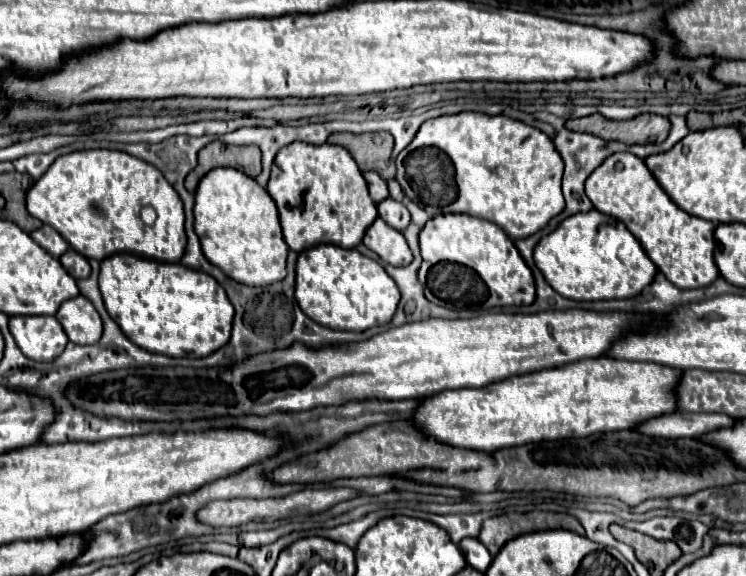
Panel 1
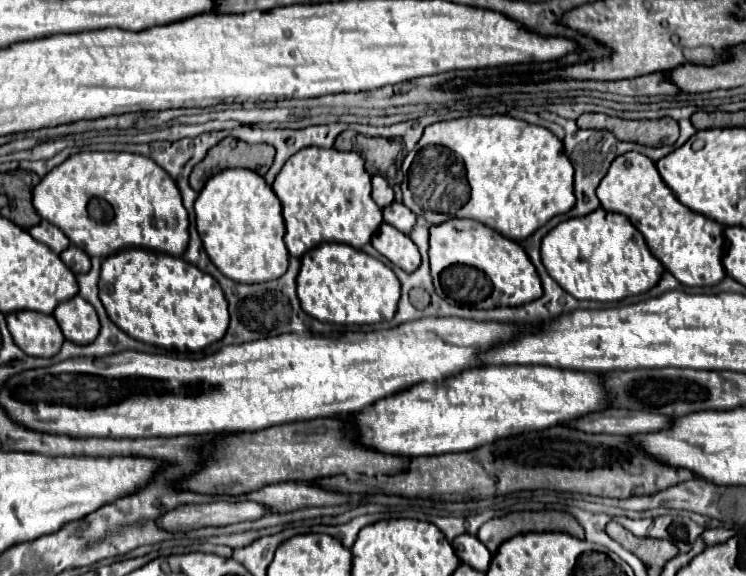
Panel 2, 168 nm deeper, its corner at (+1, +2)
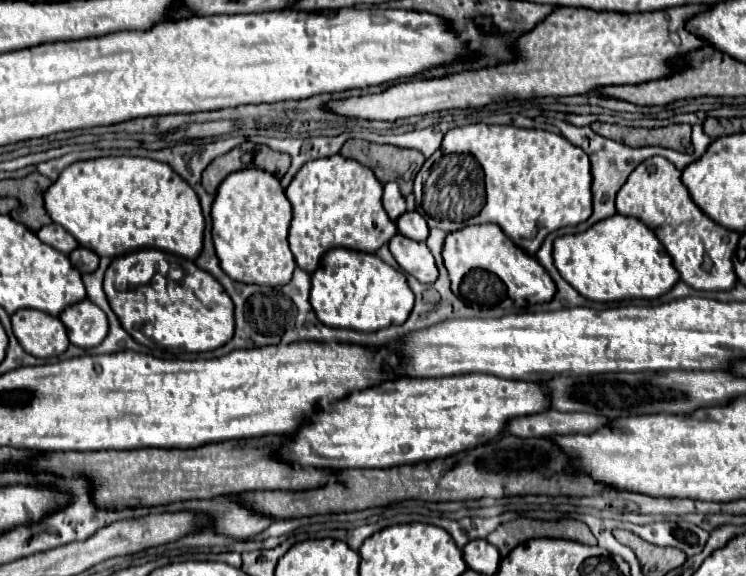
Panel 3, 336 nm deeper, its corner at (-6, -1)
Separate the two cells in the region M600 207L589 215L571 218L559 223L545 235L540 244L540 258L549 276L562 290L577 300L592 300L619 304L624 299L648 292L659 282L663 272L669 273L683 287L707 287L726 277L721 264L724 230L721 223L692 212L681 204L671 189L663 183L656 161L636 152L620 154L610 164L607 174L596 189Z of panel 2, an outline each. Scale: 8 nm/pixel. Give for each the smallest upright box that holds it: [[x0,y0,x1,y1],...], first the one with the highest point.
[[596,152,726,287],[540,208,665,304]]

